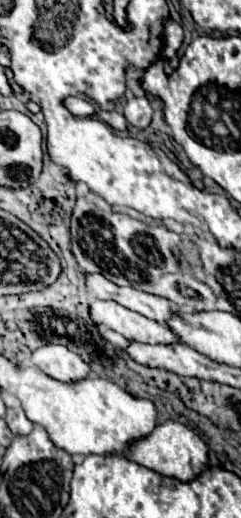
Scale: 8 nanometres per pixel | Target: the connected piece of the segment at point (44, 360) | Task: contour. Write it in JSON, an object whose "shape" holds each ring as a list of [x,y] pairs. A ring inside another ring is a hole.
{"shape":[[[46,344],[32,352],[32,362],[48,376],[60,382],[74,382],[82,380],[90,374],[88,364],[66,346],[60,344]]]}

